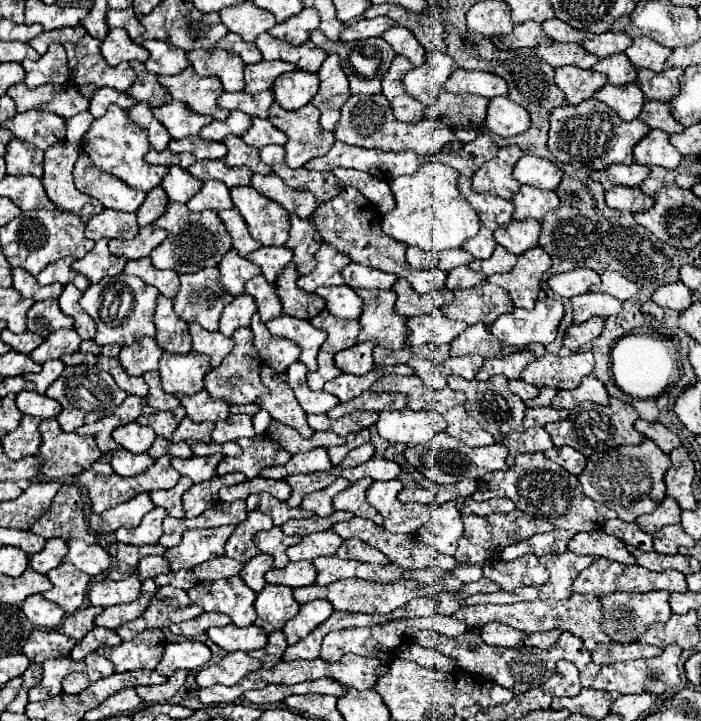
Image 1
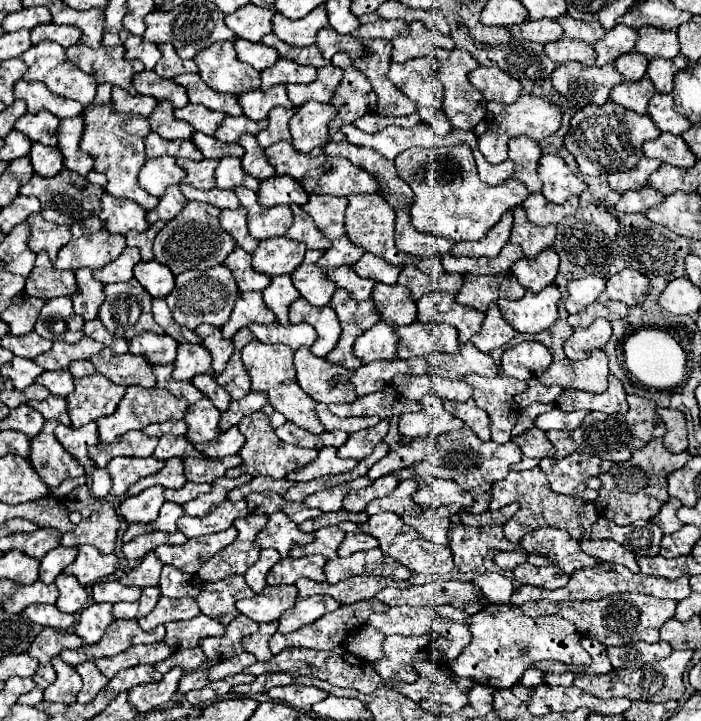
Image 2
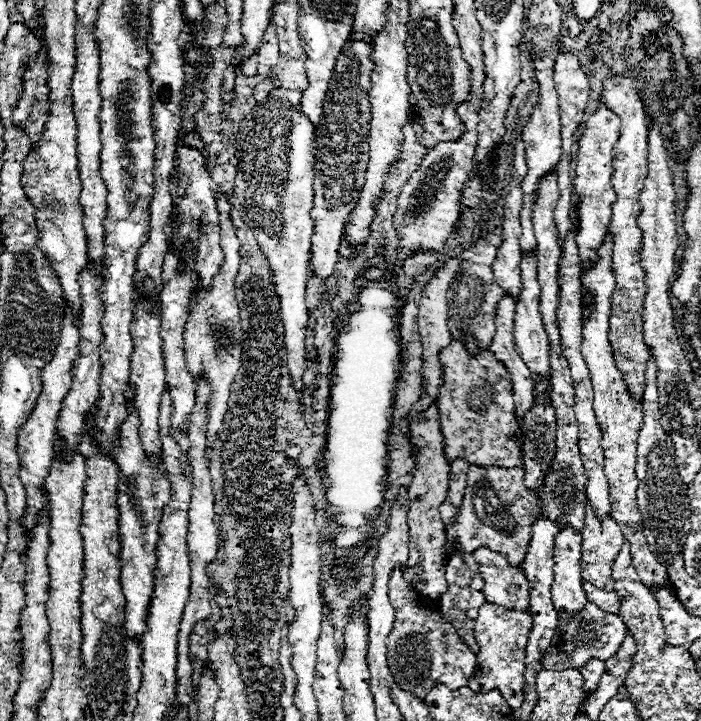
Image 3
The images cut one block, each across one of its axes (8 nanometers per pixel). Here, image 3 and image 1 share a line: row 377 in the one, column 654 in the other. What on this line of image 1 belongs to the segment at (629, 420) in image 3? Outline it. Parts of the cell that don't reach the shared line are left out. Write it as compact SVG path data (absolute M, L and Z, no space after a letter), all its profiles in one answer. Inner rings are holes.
M614 592L608 596L602 596L604 604L604 622L602 628L604 632L620 642L620 644L630 644L634 642L650 624L654 622L666 622L672 616L672 610L668 606L668 592Z

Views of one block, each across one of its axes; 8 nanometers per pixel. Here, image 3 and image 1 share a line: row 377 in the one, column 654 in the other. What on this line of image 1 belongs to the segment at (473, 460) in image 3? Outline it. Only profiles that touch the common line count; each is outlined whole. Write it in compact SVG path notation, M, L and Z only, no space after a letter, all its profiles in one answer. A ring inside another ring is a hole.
M652 440L638 446L620 446L608 452L596 452L586 460L584 472L578 476L588 498L616 510L620 520L634 522L642 514L650 514L666 496L664 474L670 468L670 456L664 454Z

